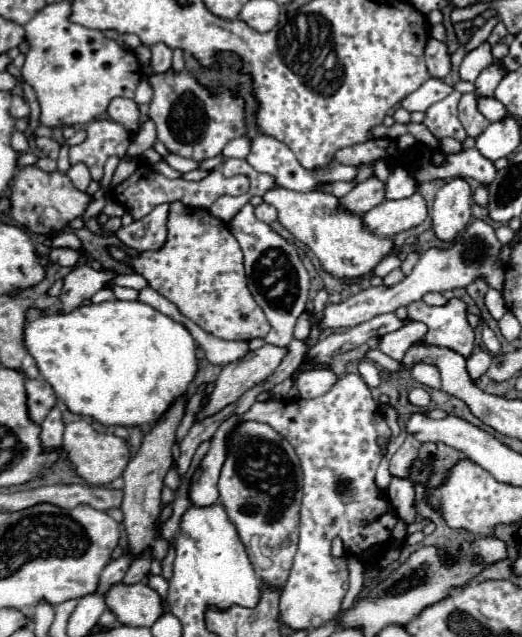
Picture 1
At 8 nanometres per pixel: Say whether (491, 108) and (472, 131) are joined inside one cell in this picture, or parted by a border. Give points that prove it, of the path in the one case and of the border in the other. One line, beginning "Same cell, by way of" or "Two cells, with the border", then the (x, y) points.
Two cells, with the border (477, 97), (477, 107), (479, 108), (479, 111), (485, 116), (487, 123)

